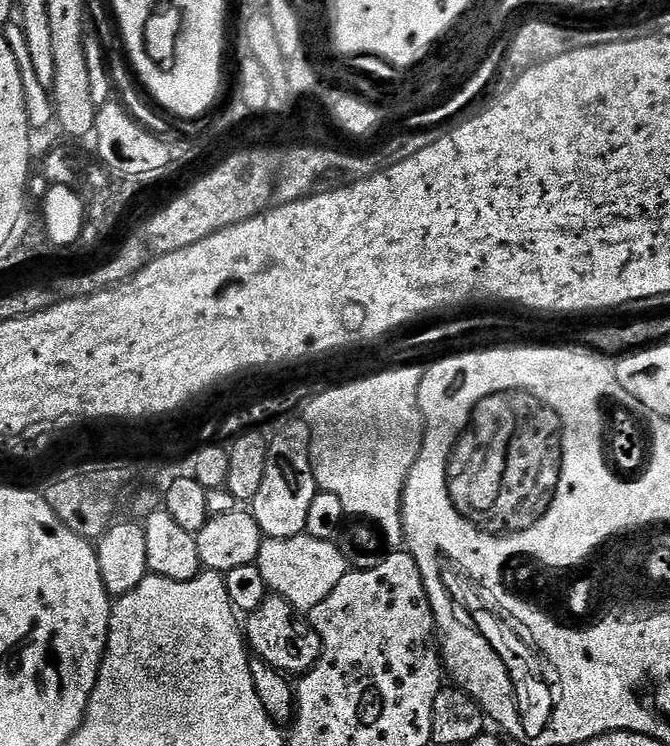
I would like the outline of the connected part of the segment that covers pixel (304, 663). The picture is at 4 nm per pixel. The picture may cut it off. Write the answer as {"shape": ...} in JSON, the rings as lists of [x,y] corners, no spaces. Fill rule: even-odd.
{"shape":[[[275,594],[268,595],[258,610],[247,613],[242,631],[249,649],[270,667],[278,668],[285,674],[309,672],[324,649],[322,638],[312,629],[311,623],[286,598]]]}

